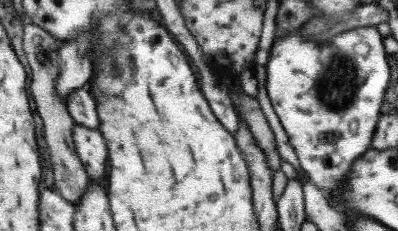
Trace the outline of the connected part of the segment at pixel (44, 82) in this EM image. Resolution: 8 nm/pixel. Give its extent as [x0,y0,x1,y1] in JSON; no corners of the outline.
[23,17,91,203]

